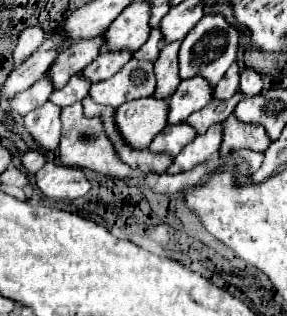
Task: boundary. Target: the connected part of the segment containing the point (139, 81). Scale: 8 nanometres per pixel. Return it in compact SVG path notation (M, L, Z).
M129 60L115 76L101 84L93 84L89 96L95 104L119 108L129 100L151 96L153 88L155 88L153 62Z

